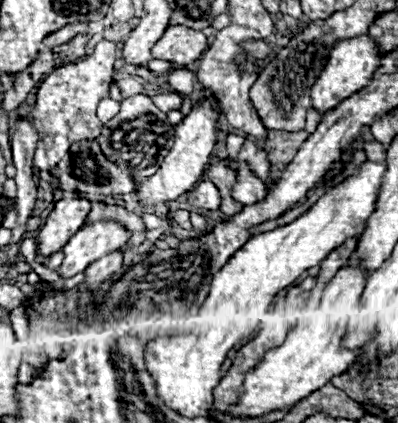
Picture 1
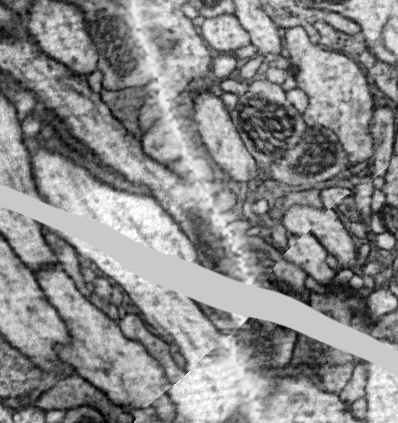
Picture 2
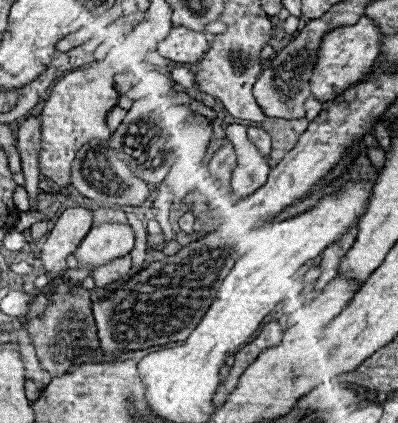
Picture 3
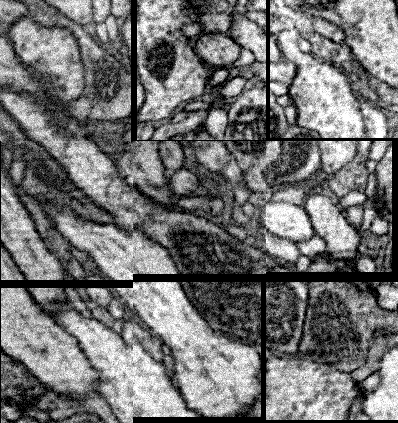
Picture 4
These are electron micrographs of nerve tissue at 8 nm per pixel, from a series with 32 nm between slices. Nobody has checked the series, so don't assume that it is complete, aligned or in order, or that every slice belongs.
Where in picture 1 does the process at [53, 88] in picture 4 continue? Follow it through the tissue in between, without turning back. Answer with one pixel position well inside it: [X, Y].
[350, 69]

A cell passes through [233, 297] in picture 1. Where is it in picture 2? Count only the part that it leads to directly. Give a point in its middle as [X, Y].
[206, 389]

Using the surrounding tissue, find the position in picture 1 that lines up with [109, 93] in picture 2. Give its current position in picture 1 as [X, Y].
[297, 132]

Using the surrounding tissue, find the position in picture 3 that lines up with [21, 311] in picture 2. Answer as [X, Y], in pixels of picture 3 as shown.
[376, 313]

